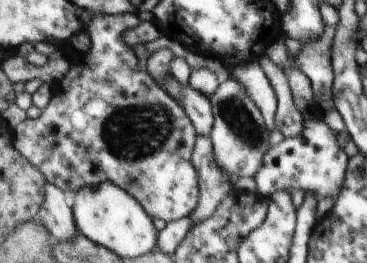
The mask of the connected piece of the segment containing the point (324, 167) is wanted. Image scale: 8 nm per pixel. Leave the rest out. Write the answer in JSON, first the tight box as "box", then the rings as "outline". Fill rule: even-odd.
{"box":[254,118,350,201],"outline":[[[321,118],[305,119],[301,134],[297,134],[295,138],[283,139],[263,156],[261,170],[257,170],[254,178],[257,192],[264,197],[270,197],[277,191],[304,190],[314,193],[319,200],[329,196],[336,201],[341,194],[347,162],[350,159],[339,145],[337,136],[339,136],[339,132],[331,130],[325,124],[325,120]]]}

